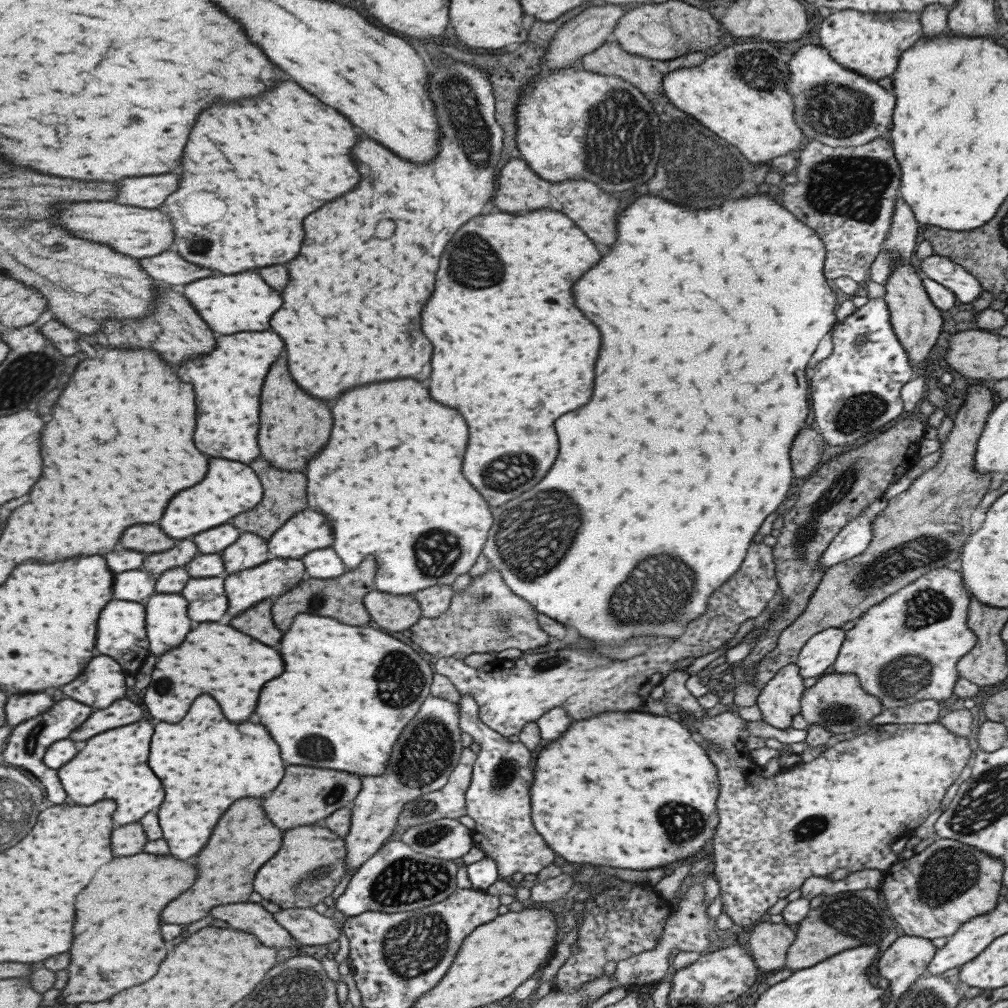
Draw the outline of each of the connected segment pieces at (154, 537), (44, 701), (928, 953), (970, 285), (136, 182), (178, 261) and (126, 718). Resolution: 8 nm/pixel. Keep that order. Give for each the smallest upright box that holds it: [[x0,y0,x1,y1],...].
[[120,524,177,552],[6,694,52,726],[878,934,936,999],[921,255,983,304],[114,174,180,209],[140,251,214,286],[70,700,144,740]]

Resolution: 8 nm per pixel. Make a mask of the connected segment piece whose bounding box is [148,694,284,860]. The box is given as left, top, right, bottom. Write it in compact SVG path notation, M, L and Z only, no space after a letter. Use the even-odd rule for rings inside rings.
M206 694L194 700L182 722L156 724L148 764L168 788L166 800L158 808L158 818L170 852L178 860L188 860L206 846L210 830L236 800L242 800L242 796L262 798L284 778L278 744L264 726L228 722L218 702ZM214 796L230 800L210 800Z

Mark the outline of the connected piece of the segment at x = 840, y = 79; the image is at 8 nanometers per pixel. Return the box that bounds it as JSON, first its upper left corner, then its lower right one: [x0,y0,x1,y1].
[788,44,894,147]

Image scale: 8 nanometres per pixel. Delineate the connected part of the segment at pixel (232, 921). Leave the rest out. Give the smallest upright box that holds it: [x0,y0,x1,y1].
[212,904,296,949]

